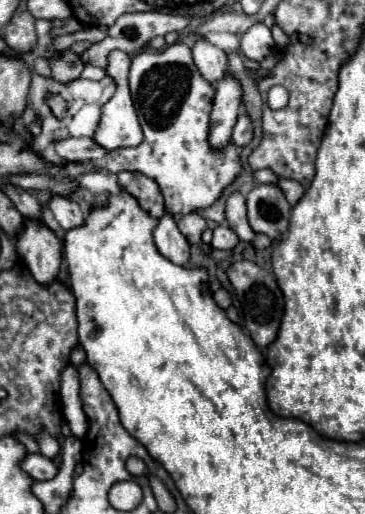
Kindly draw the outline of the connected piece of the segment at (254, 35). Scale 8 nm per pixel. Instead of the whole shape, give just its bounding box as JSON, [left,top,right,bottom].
[241,24,275,62]

